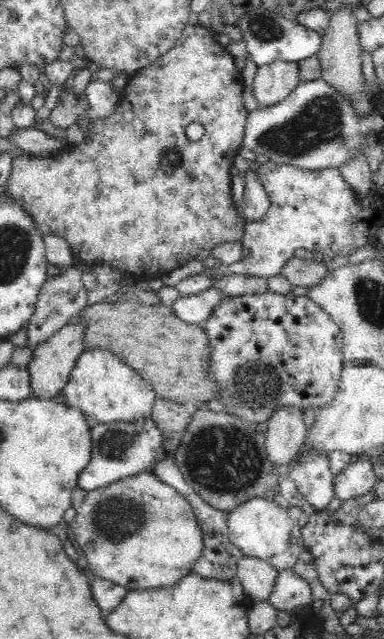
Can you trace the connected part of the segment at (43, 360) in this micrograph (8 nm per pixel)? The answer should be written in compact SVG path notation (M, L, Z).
M70 321L64 327L61 327L52 335L35 345L32 359L26 367L31 374L31 385L33 395L40 399L58 399L62 396L62 390L68 383L70 373L74 369L76 360L85 350L84 341L86 341L86 322Z

